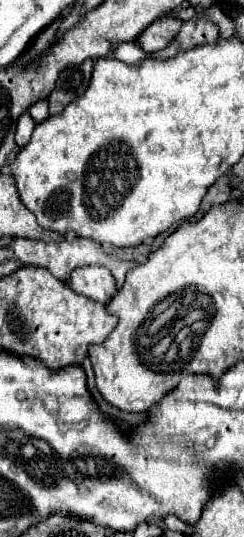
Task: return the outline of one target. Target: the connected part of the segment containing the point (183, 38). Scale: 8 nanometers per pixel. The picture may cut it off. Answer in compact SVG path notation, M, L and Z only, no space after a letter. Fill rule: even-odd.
M197 17L197 19L191 19L191 21L185 21L179 35L173 39L173 43L157 53L153 53L155 59L171 59L175 55L179 55L181 51L189 51L193 47L199 47L199 45L205 45L205 43L215 43L219 37L219 31L217 27L203 19L203 17Z

